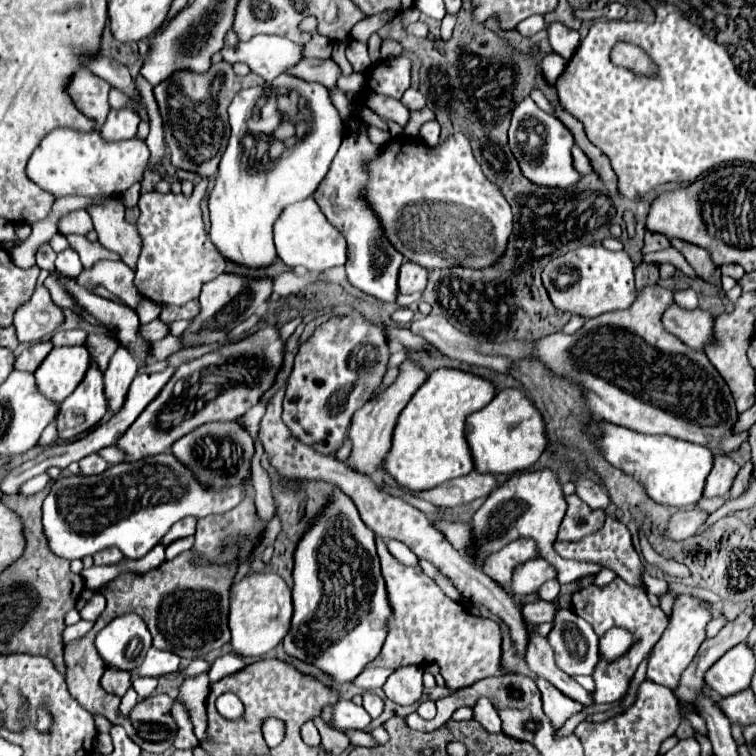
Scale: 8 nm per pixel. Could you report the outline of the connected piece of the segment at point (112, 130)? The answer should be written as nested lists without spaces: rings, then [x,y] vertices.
[[[133,108],[111,110],[101,128],[101,138],[111,140],[111,142],[135,138],[137,124],[139,124],[139,114]]]

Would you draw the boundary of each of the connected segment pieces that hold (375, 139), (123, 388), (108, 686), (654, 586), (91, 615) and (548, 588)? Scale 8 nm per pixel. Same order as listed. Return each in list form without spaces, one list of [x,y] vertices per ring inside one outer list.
[[[369,126],[369,128],[367,128],[367,136],[369,136],[369,140],[371,140],[373,144],[377,144],[377,146],[381,146],[381,144],[385,144],[385,142],[391,140],[389,130],[381,130],[381,128],[375,128],[375,126]]]
[[[119,346],[117,352],[111,356],[111,362],[105,370],[103,380],[105,380],[105,398],[113,412],[119,412],[119,408],[123,406],[125,394],[129,390],[131,380],[137,374],[137,368],[139,366],[135,358],[123,346]]]
[[[107,666],[105,672],[103,672],[103,676],[101,676],[101,686],[103,686],[103,690],[107,690],[109,694],[125,696],[127,688],[131,686],[131,674]]]
[[[649,574],[643,576],[643,584],[647,584],[649,594],[653,594],[653,596],[657,596],[657,598],[661,598],[663,594],[669,594],[669,592],[671,592],[671,590],[669,590],[669,584],[667,584],[665,580],[657,580],[657,578],[649,576]]]
[[[93,590],[91,600],[89,600],[89,602],[85,604],[85,608],[81,610],[81,618],[95,622],[95,620],[99,618],[99,614],[103,612],[103,608],[105,608],[105,598],[103,598],[103,594],[97,592],[97,590]]]
[[[547,580],[541,588],[539,588],[539,598],[541,600],[547,600],[547,602],[551,602],[551,600],[555,600],[557,598],[557,594],[559,594],[559,582],[557,580]]]

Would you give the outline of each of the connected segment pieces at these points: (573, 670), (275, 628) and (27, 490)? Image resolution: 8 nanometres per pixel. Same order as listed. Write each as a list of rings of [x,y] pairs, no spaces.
[[[557,608],[553,630],[547,638],[555,650],[557,666],[563,672],[569,676],[593,674],[593,668],[599,662],[599,636],[589,622],[573,614],[569,608]]]
[[[259,572],[245,576],[231,588],[231,646],[241,656],[263,656],[273,650],[287,634],[293,616],[291,590],[279,574]]]
[[[46,473],[35,476],[21,486],[20,493],[25,495],[35,494],[36,492],[43,490],[49,481],[50,477]]]

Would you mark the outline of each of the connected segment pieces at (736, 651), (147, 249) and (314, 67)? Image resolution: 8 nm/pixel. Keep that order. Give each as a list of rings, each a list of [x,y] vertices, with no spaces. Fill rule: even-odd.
[[[737,644],[705,672],[705,684],[721,698],[727,698],[743,692],[743,688],[749,688],[753,672],[755,658],[751,648],[745,644]]]
[[[202,178],[199,184],[193,189],[191,196],[181,194],[159,194],[159,192],[147,192],[139,198],[139,218],[137,218],[137,232],[141,236],[141,254],[137,260],[137,268],[135,268],[135,288],[143,298],[149,298],[161,306],[183,306],[189,300],[199,296],[199,288],[213,280],[215,276],[219,276],[221,272],[225,272],[225,258],[219,256],[219,250],[215,248],[215,244],[209,240],[207,232],[205,232],[205,224],[203,224],[202,210],[200,203],[207,192],[209,180]],[[191,268],[195,274],[195,286],[191,286]]]
[[[303,58],[295,68],[291,68],[293,76],[299,76],[303,80],[313,80],[319,84],[325,84],[329,90],[337,86],[337,80],[341,76],[341,68],[331,60],[317,60],[317,58]]]

